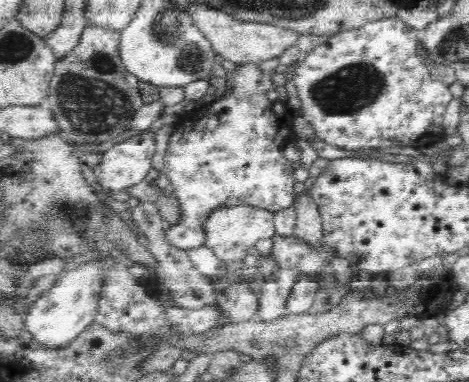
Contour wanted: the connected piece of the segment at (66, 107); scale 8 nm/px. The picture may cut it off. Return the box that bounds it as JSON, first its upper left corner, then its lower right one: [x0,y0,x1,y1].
[47,18,144,145]

